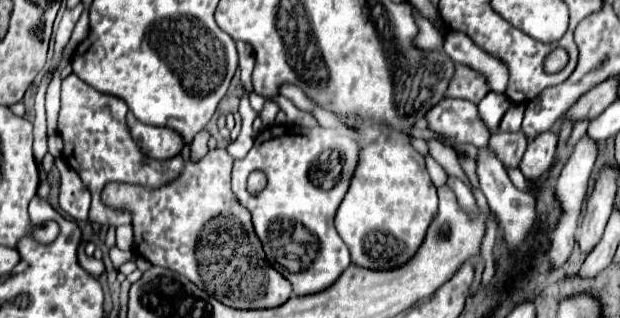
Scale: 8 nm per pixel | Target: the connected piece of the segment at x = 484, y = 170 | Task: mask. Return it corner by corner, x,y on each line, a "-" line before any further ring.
484,145
478,149
478,159
476,159
476,175
480,181
480,189
488,199
490,209
496,213
500,229
504,233
504,239
508,241
510,247
518,247
524,241
524,235
528,235
528,231
532,229
532,223
536,219
536,209
534,209
534,199
530,193
524,193
520,189
514,187
514,183
510,181
506,167
502,165
502,161
496,157
496,153

